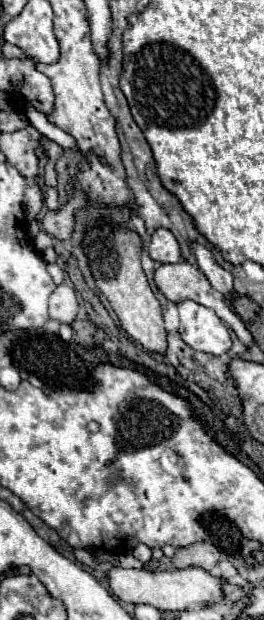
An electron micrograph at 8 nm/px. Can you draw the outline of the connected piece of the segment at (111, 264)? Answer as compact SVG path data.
M102 225L102 227L86 233L82 247L90 259L90 267L92 267L96 285L108 297L112 309L118 315L122 329L146 351L164 355L168 343L166 343L166 329L164 329L164 321L162 321L162 309L140 267L142 241L140 241L138 233Z

